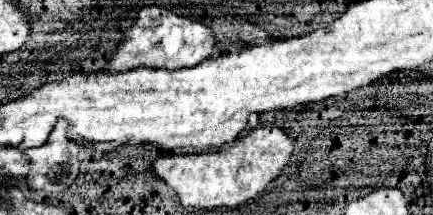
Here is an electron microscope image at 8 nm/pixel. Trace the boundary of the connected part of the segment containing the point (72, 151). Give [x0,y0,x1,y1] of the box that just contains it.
[25,119,83,193]

